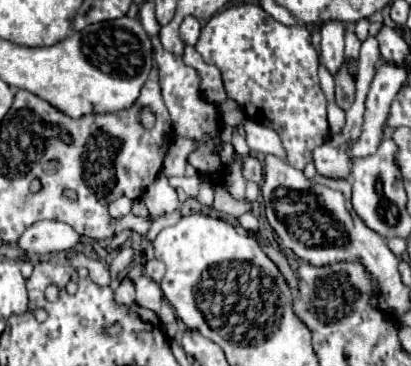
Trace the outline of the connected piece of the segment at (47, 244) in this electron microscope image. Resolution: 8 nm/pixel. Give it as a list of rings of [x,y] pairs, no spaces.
[[[38,221],[28,227],[16,241],[16,247],[24,253],[36,253],[40,257],[48,253],[68,251],[80,241],[80,235],[60,221]]]

